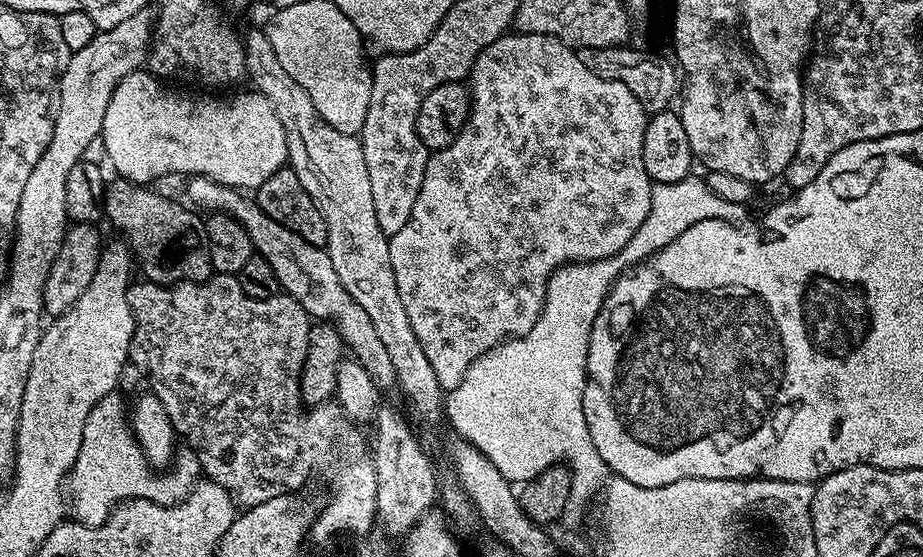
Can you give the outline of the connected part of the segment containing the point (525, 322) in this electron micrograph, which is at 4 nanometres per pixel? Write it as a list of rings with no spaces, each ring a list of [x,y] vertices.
[[[520,32],[499,36],[497,40],[490,42],[490,46],[486,46],[486,50],[482,50],[482,54],[478,54],[478,58],[474,62],[470,73],[470,95],[472,97],[472,113],[468,116],[468,121],[464,123],[464,129],[460,131],[458,138],[454,138],[454,142],[449,148],[433,151],[429,155],[426,174],[422,178],[422,190],[418,190],[418,202],[414,202],[414,210],[410,210],[410,222],[406,222],[406,226],[402,226],[402,230],[398,230],[398,234],[391,236],[388,242],[390,266],[394,266],[394,282],[398,282],[398,295],[402,297],[402,306],[406,306],[406,318],[410,318],[410,326],[414,326],[414,334],[418,334],[418,342],[422,342],[422,354],[426,354],[430,366],[434,366],[434,378],[438,378],[441,388],[445,390],[456,388],[458,382],[462,382],[462,378],[466,378],[466,370],[470,370],[470,366],[478,358],[482,358],[482,354],[486,354],[491,348],[497,348],[505,340],[511,340],[528,333],[542,314],[548,278],[557,268],[561,268],[563,264],[604,260],[606,257],[620,252],[626,246],[626,242],[634,236],[638,226],[642,226],[642,222],[646,220],[646,214],[652,209],[652,189],[654,187],[652,180],[646,174],[646,162],[642,162],[642,138],[646,134],[649,117],[649,113],[644,111],[642,102],[638,102],[638,98],[634,98],[634,94],[630,94],[630,90],[626,90],[626,86],[622,86],[622,82],[598,78],[598,74],[586,70],[586,66],[582,66],[579,51],[562,43],[558,38],[546,34]]]

